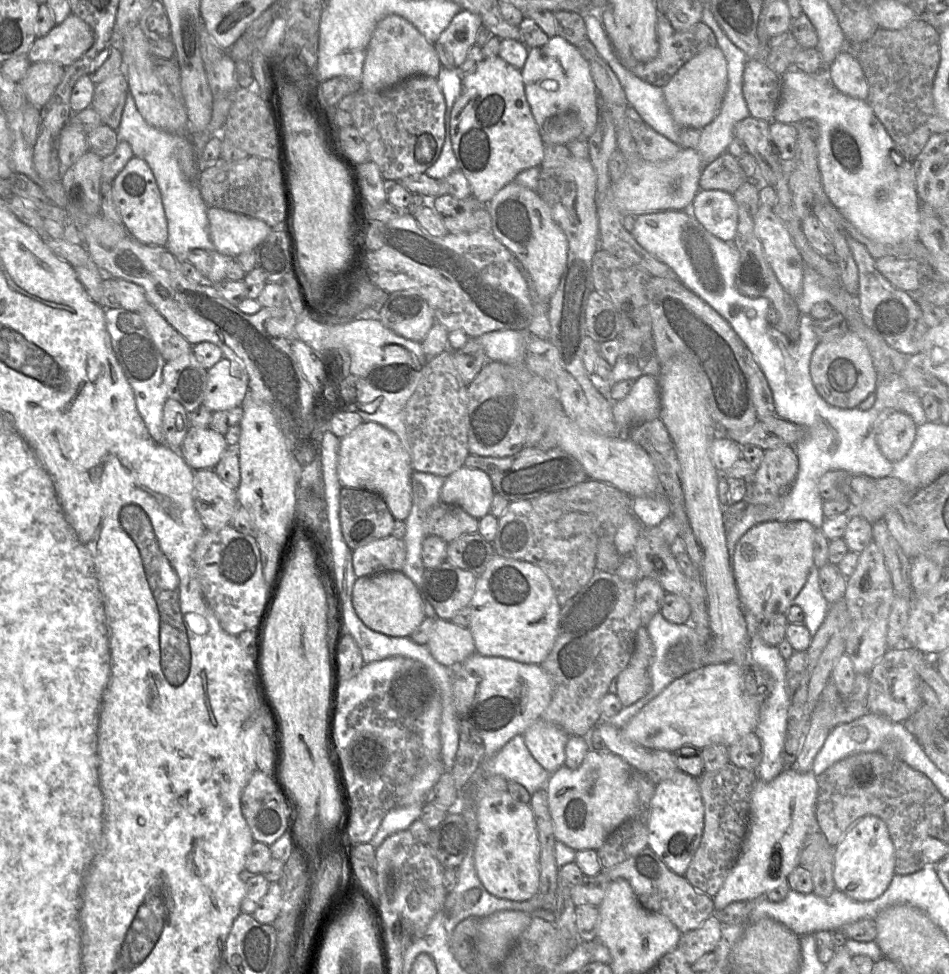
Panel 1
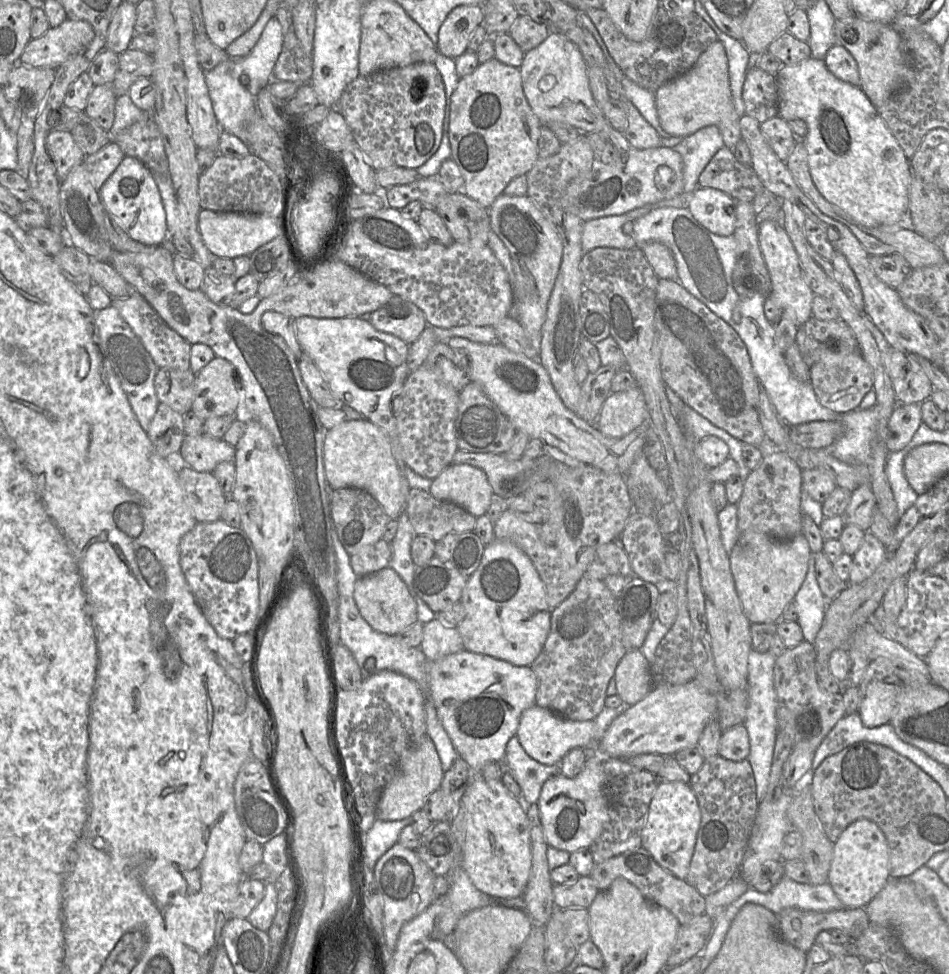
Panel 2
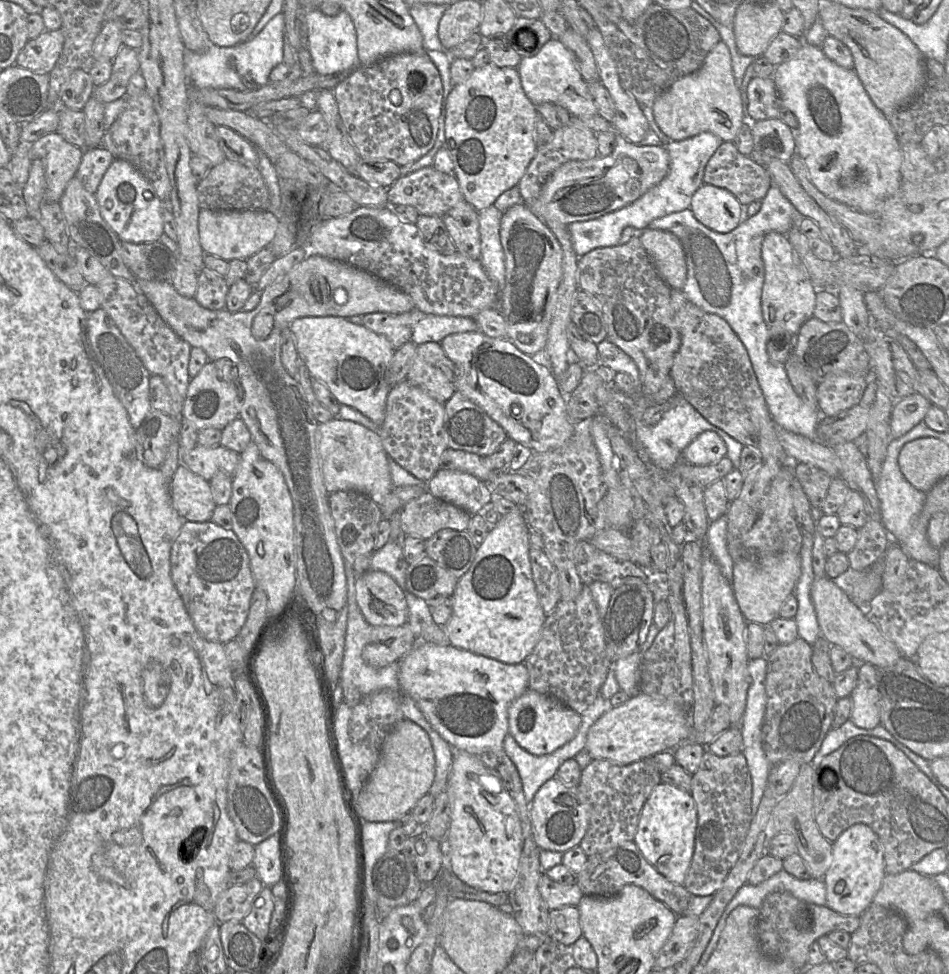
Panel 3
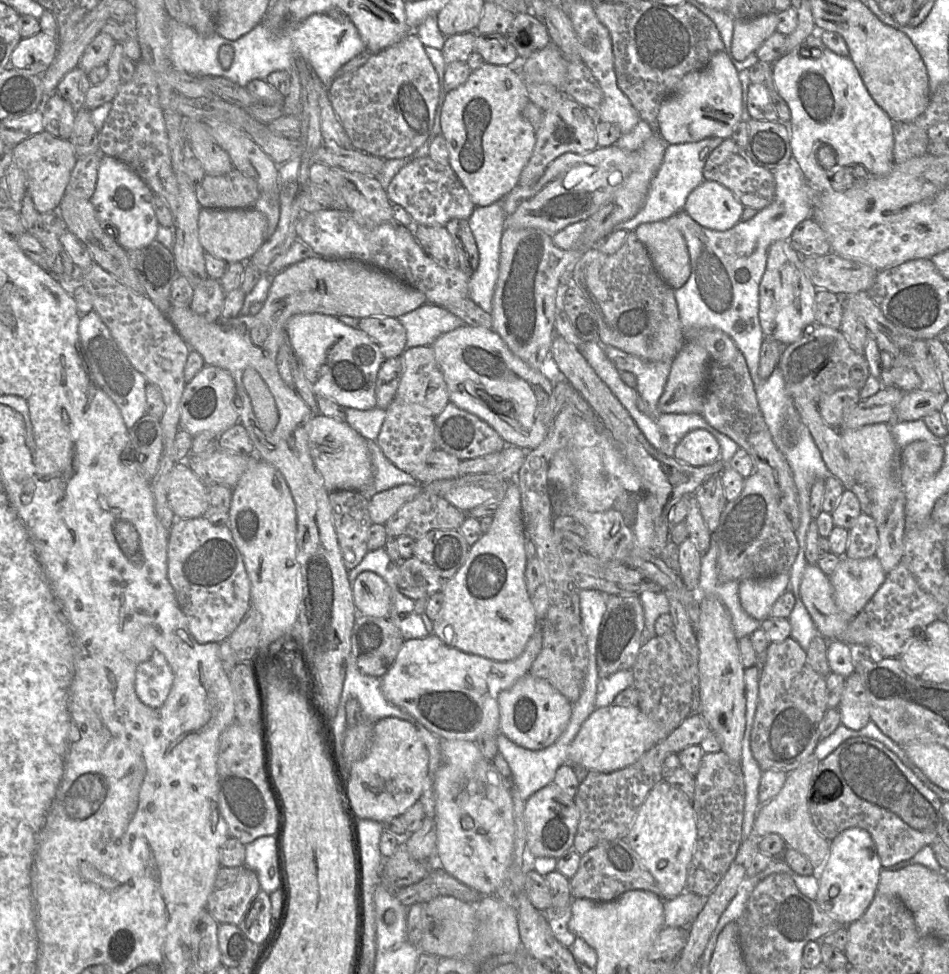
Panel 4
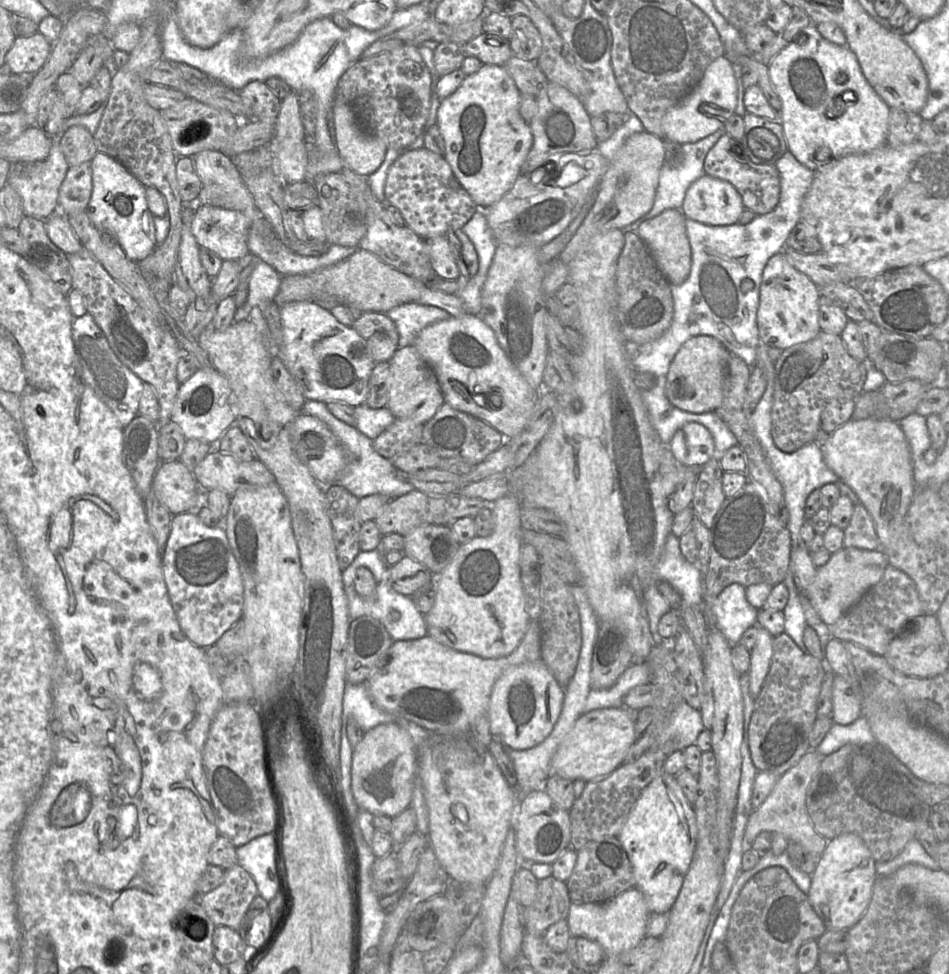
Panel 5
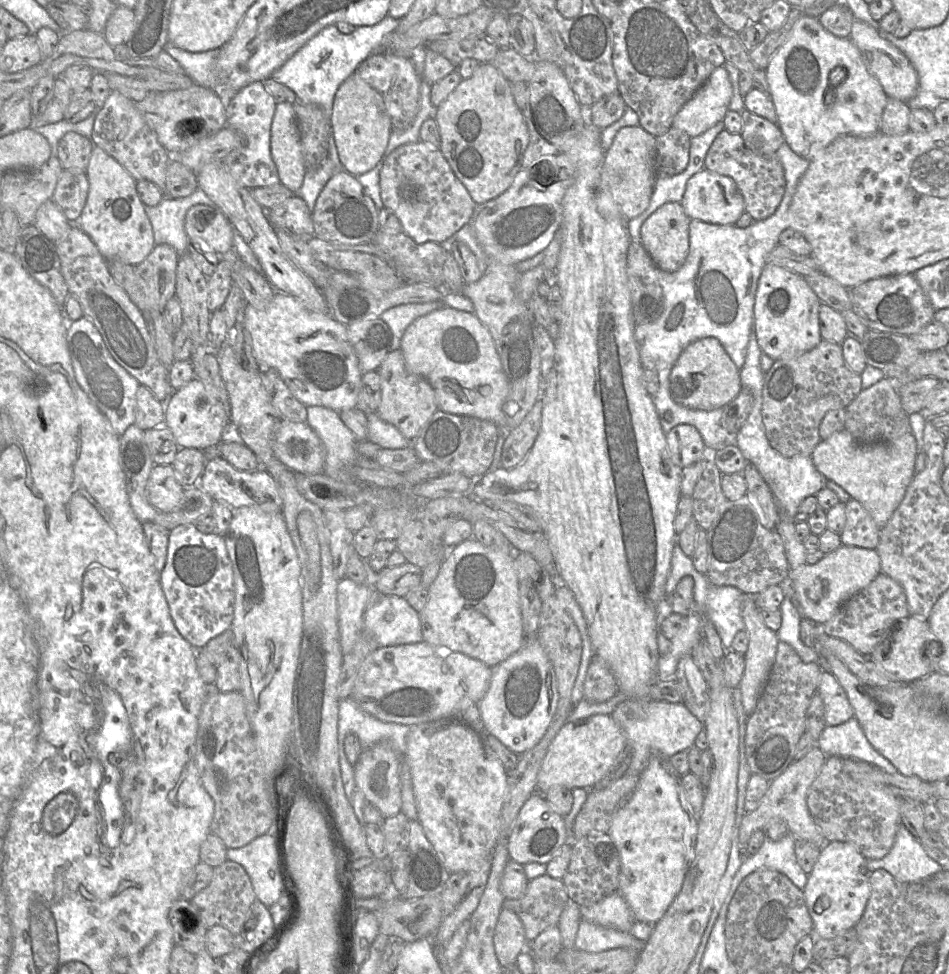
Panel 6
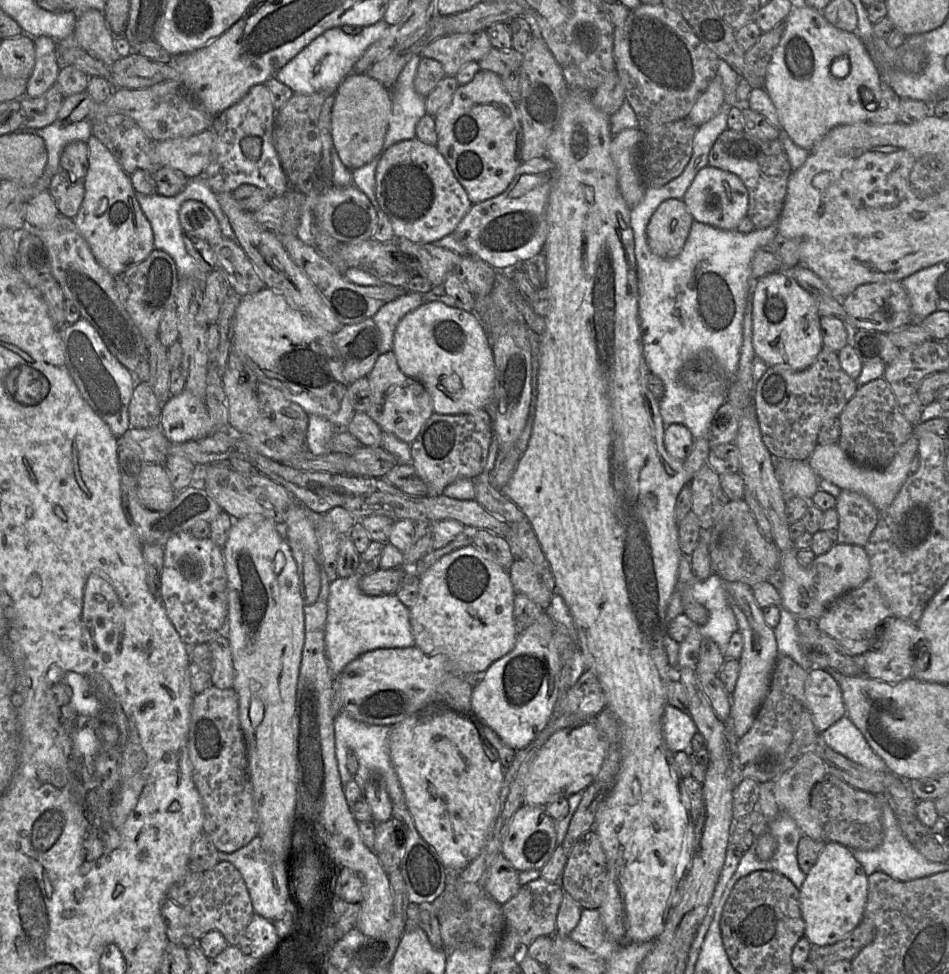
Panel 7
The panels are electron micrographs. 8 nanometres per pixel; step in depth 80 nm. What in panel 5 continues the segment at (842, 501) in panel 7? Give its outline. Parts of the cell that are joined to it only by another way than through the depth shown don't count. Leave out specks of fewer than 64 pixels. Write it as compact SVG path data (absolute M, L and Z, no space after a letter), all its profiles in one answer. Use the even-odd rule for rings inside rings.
M855 504L849 525L844 529L844 547L878 550L879 539L871 515L863 505Z

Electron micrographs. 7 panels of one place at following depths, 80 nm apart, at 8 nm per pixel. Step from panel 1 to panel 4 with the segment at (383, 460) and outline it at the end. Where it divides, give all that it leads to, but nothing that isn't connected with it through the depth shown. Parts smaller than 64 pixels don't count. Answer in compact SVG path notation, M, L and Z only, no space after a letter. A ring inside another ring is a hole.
M313 414L309 422L309 449L314 465L327 492L365 491L373 480L373 468L367 440L346 421Z

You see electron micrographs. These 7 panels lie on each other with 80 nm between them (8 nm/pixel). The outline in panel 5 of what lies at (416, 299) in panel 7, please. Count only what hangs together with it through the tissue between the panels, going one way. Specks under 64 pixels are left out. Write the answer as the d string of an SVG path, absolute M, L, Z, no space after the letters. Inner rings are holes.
M409 302L392 308L386 315L394 322L398 334L398 348L411 346L427 326L447 320L451 315L438 307Z

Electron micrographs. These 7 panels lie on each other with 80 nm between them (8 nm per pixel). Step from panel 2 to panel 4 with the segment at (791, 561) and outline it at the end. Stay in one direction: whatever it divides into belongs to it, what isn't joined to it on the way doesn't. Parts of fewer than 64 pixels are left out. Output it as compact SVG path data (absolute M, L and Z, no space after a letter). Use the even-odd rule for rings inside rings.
M789 572L760 579L739 581L739 598L743 609L754 619L762 622L770 617L776 600L789 589Z

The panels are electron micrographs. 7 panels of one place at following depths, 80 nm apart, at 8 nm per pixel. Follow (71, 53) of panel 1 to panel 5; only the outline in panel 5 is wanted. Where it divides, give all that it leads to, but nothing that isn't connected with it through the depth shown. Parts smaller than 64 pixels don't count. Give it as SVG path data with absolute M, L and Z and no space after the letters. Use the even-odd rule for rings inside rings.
M40 32L26 37L17 37L5 56L4 67L13 74L36 74L48 61L53 44Z

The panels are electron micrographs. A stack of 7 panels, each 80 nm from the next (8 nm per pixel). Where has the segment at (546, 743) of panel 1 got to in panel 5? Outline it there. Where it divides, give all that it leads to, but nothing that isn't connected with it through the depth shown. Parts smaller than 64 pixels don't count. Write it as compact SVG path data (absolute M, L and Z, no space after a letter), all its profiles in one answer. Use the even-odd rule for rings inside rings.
M538 660L535 662L527 662L527 663L508 667L495 682L491 695L490 695L490 702L489 702L489 706L488 706L486 714L489 718L491 733L494 735L496 739L501 741L503 745L507 745L513 749L524 750L524 749L529 749L534 746L537 746L540 743L542 743L553 730L561 714L564 698L565 698L565 689L558 684L553 673L542 660Z

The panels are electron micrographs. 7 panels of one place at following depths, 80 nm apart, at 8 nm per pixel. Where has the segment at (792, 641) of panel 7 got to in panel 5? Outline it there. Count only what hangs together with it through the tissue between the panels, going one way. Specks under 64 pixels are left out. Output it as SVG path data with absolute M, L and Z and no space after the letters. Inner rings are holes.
M791 564L789 565L784 584L788 588L789 593L787 604L782 611L785 618L784 633L787 634L803 652L807 653L803 642L803 633L808 624L798 596L794 576L791 572Z

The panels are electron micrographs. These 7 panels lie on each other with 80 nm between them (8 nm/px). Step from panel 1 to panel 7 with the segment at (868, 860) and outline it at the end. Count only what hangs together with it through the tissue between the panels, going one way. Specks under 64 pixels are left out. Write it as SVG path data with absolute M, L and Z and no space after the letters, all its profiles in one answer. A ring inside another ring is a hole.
M837 842L825 843L799 889L804 936L812 945L833 944L849 936L859 925L868 897L868 877L851 849Z

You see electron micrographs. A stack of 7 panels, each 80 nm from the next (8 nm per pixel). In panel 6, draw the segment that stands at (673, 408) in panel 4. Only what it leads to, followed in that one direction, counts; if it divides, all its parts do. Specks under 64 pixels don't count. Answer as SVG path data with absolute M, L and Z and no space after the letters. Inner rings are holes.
M701 338L690 343L673 365L669 376L670 395L676 403L692 409L725 407L741 389L739 372L740 369L716 338Z

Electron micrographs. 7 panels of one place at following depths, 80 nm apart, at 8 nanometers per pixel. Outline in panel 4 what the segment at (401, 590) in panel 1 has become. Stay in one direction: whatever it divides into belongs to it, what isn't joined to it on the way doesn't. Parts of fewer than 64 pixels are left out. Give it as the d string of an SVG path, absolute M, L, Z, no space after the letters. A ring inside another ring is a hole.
M372 571L360 573L351 584L356 610L365 616L388 618L391 612L391 591L386 582Z

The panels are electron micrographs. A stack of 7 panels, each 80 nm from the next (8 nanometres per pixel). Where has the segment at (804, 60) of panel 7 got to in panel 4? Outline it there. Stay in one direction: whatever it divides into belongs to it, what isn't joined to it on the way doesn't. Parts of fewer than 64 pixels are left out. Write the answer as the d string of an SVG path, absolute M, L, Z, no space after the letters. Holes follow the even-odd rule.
M812 33L793 50L772 63L772 79L779 95L791 111L790 129L792 155L805 177L817 190L833 188L834 175L849 166L862 166L872 176L888 175L894 165L894 122L873 100L856 66L849 56L840 56L828 49L820 36Z

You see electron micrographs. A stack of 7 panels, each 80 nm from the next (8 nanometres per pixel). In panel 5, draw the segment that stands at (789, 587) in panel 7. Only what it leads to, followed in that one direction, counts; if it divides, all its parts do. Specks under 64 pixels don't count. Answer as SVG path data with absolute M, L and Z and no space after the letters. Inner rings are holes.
M843 547L833 553L824 566L817 568L816 576L808 589L808 600L819 618L827 626L832 626L881 580L888 566L888 559L881 549L868 551Z

